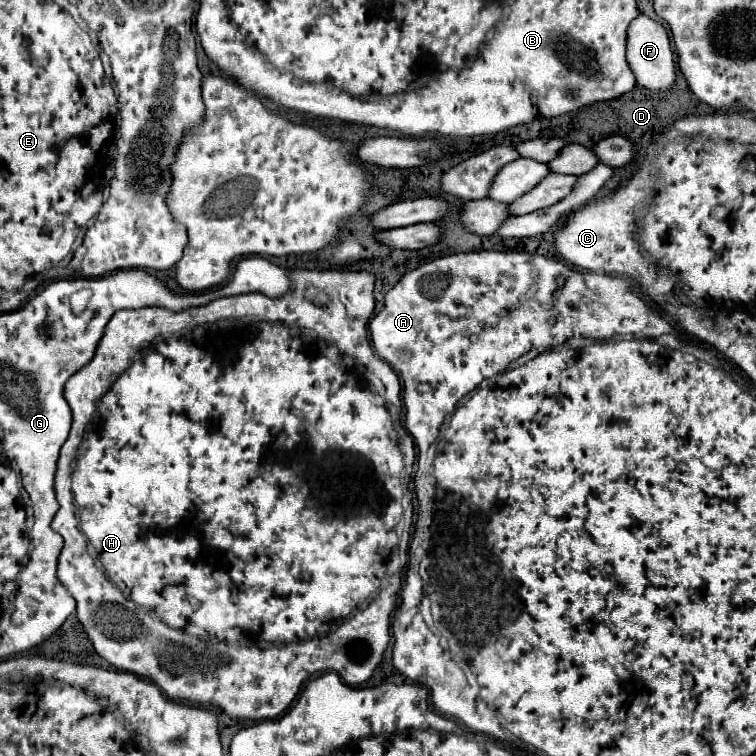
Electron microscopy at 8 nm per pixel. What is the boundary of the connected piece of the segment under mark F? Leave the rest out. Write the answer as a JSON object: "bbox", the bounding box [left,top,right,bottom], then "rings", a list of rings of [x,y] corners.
{"bbox":[626,14,674,90],"rings":[[[638,14],[630,22],[626,60],[630,64],[630,70],[636,76],[638,86],[644,86],[648,90],[664,90],[664,88],[672,86],[672,82],[674,82],[674,56],[672,56],[668,32],[660,22],[648,18],[646,14]]]}

